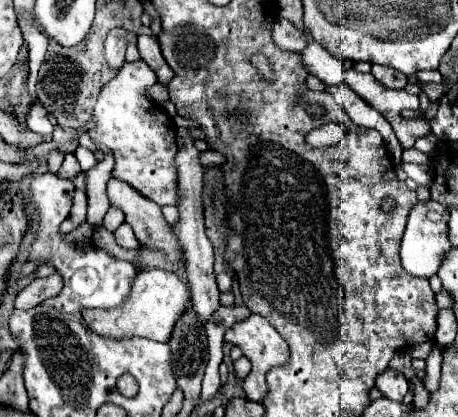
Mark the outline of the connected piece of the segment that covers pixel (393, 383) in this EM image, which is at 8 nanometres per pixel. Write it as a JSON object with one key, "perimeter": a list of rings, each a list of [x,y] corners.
{"perimeter":[[[386,368],[382,374],[376,376],[376,388],[390,400],[402,400],[408,392],[408,380],[404,378],[404,374]]]}

